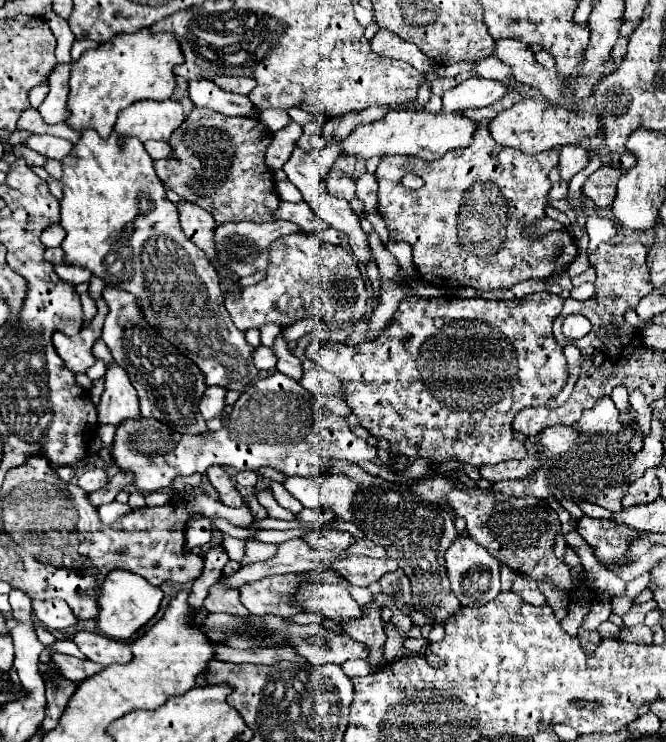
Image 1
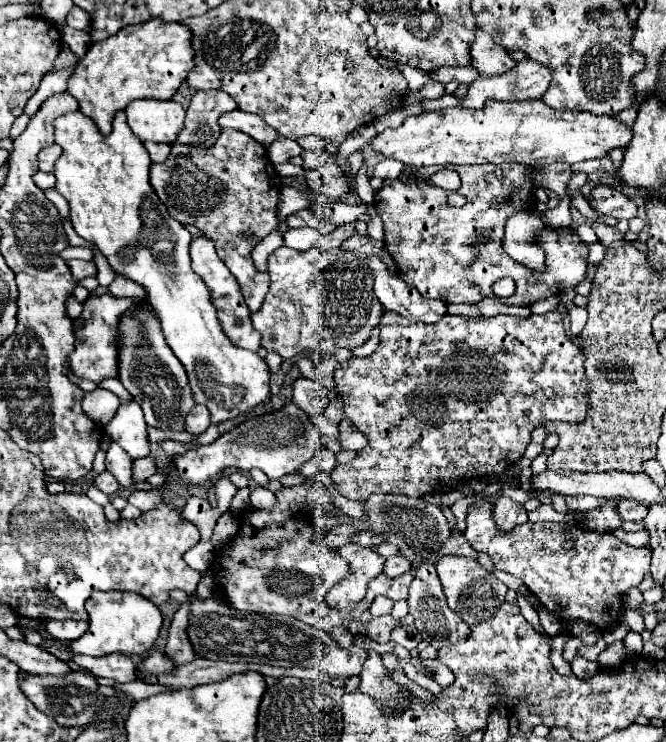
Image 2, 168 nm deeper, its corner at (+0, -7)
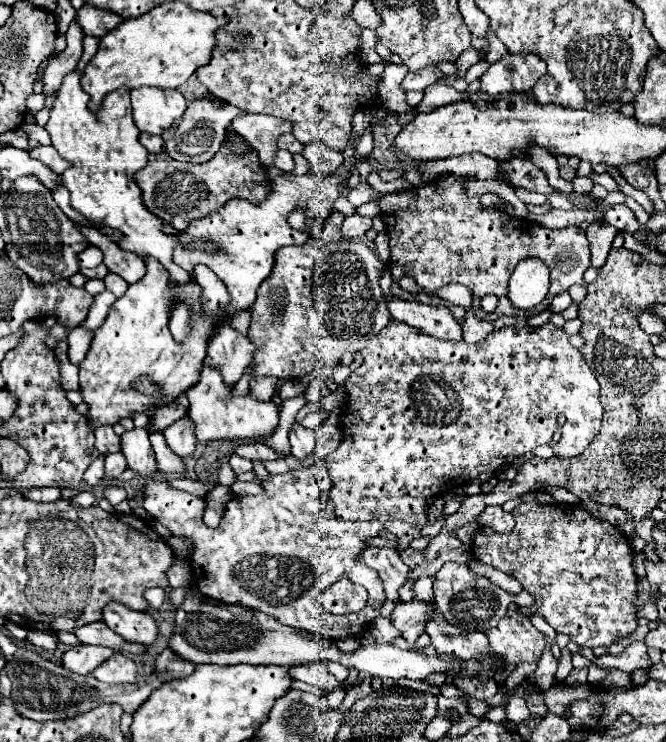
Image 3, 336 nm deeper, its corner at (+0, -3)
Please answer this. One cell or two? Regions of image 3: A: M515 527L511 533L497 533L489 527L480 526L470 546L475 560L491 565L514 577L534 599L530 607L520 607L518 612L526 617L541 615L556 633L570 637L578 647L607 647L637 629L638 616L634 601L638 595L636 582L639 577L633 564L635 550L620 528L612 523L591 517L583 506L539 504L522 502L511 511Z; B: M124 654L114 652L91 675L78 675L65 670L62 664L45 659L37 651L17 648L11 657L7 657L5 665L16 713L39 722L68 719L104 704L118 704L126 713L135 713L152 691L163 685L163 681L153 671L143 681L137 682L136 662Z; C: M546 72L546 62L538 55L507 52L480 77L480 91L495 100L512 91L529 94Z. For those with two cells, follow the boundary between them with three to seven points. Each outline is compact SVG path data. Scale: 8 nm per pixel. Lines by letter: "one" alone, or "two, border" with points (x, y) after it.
A: one
B: two, border (91, 675), (110, 684), (136, 682)
C: one

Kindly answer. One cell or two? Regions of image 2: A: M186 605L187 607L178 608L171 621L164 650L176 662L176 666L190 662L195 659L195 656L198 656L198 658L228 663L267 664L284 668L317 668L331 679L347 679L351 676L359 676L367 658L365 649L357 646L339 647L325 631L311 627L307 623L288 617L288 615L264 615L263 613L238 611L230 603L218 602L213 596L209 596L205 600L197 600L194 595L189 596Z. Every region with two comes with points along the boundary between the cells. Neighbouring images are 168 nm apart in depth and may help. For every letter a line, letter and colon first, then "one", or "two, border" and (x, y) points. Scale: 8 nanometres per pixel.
A: two, border (187, 606), (186, 633), (188, 642), (195, 655)

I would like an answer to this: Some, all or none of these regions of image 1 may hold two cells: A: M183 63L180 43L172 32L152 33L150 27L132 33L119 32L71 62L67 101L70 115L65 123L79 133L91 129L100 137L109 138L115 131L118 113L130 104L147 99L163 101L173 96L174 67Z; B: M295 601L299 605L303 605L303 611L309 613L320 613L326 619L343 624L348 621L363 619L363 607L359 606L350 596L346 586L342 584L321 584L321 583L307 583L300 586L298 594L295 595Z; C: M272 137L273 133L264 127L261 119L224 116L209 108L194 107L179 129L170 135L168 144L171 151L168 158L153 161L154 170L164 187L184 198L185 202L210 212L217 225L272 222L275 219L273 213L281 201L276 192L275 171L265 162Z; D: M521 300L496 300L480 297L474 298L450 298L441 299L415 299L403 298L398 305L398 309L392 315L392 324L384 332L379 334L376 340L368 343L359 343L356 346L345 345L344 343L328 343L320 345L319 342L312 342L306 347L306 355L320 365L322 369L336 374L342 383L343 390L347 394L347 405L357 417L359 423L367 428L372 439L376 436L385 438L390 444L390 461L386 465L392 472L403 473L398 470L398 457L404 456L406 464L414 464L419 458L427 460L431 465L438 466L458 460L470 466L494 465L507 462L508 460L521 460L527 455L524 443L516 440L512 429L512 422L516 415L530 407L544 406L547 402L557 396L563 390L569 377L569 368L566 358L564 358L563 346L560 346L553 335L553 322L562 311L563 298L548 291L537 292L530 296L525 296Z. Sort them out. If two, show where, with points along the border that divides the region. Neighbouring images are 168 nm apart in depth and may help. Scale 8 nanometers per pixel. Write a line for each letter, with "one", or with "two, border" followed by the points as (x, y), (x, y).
A: one
B: one
C: one
D: one

